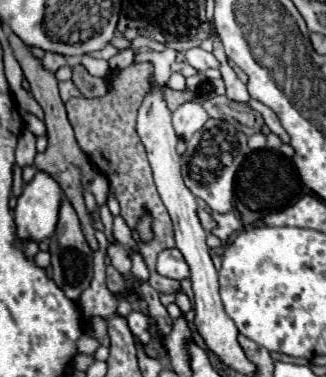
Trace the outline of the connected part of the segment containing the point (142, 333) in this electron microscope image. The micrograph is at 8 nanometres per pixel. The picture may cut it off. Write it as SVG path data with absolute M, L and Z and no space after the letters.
M133 310L133 312L127 316L127 322L129 322L131 334L145 346L145 344L151 340L151 334L149 334L149 330L147 330L147 316L143 316L141 312Z

